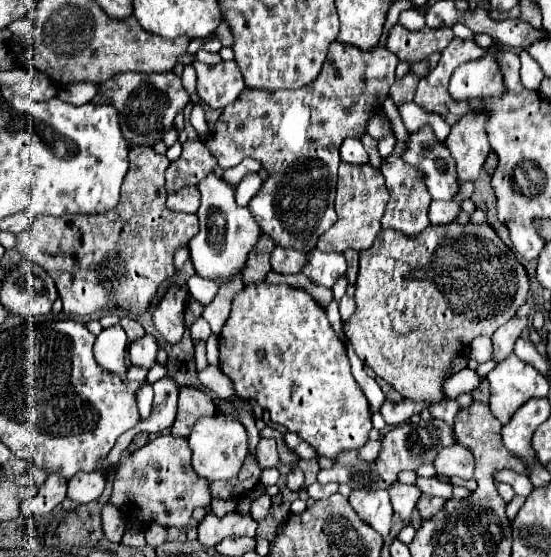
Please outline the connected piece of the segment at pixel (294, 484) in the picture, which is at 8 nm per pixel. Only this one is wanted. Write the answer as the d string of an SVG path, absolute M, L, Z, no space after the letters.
M293 466L289 472L287 472L287 476L285 476L285 482L287 482L287 488L289 490L301 490L303 488L303 472L301 472L301 468L299 466Z

